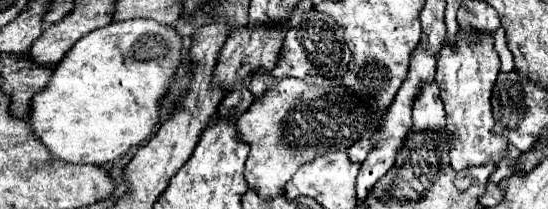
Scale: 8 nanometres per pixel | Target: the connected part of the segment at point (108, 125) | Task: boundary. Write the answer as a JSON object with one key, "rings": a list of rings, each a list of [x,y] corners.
{"rings":[[[130,20],[130,22],[112,22],[100,30],[94,30],[90,34],[86,34],[82,40],[78,40],[78,44],[74,44],[74,48],[70,48],[70,52],[66,52],[66,56],[54,66],[52,76],[50,76],[50,84],[46,88],[42,88],[38,94],[34,94],[26,122],[30,124],[32,132],[38,136],[38,140],[46,146],[46,150],[50,150],[50,154],[66,164],[94,164],[94,166],[106,166],[108,162],[124,156],[132,146],[144,144],[154,126],[158,124],[158,102],[160,98],[168,92],[170,88],[170,76],[176,72],[176,66],[182,60],[182,38],[178,36],[178,32],[170,26],[160,26],[152,20]]]}

